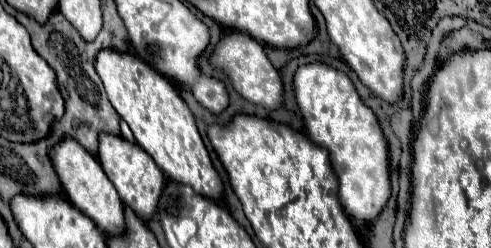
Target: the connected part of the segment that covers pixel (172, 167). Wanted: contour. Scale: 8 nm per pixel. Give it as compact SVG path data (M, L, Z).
M101 50L97 54L95 70L99 72L109 102L117 114L129 124L137 144L155 160L163 174L175 182L191 186L197 194L219 200L223 196L223 182L213 168L203 138L195 126L195 118L183 102L179 90L169 78L163 78L143 60L115 50Z

